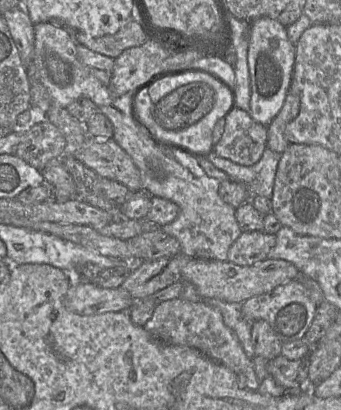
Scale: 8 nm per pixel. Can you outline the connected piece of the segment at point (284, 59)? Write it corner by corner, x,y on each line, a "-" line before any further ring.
261,17
251,22
248,65
251,82
250,115
268,126
284,105
293,78
296,45
287,35
287,29
277,20

